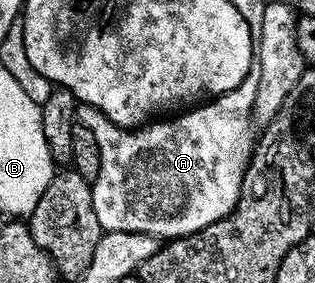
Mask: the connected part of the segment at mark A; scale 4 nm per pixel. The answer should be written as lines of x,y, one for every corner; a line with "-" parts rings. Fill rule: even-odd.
254,65
247,72
247,76
243,76
241,83
235,88
231,88
231,92
219,94
216,98
186,109
176,116
169,116
164,120
153,120
144,126
136,128
116,126
111,120
107,120
107,116
103,116
103,112
99,112
94,106
78,105
77,122
80,126
92,132
99,144
99,176
91,185
93,188
93,211
95,216
99,216
99,224
102,231
149,234
158,240
172,240
175,238
186,238
189,234
199,232
203,228
207,228
211,224
226,218
237,207
237,202
241,199
243,176
245,175
245,169
249,167
249,155
252,154
255,145
255,130
254,134
252,130
252,126
255,126
253,105
255,104
255,94
258,89
259,68
257,65

